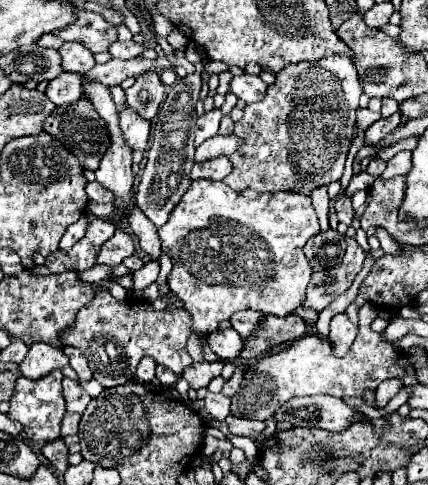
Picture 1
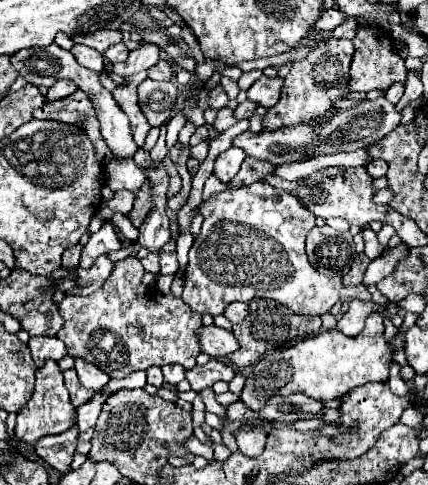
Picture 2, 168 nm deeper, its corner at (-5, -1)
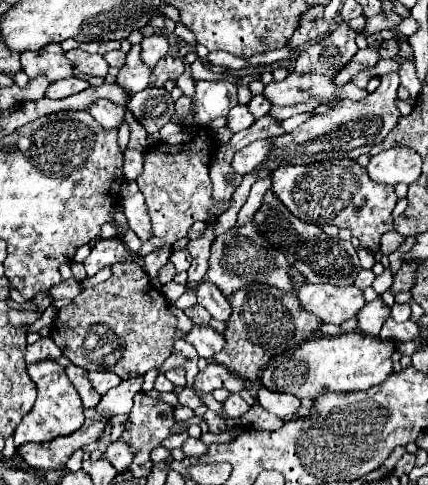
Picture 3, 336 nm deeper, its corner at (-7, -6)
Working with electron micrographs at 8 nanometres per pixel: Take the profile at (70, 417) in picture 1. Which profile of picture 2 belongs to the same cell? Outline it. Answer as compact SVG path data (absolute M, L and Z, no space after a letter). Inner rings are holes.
M97 393L91 401L87 401L81 407L77 407L77 427L79 427L81 433L87 431L87 429L91 429L95 425L103 403L105 403L105 397L101 397L101 393Z

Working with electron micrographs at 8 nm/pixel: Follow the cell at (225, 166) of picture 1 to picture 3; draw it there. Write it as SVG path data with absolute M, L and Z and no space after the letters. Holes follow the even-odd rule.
M255 140L255 142L247 144L245 148L237 150L235 158L233 158L235 172L237 174L249 174L255 166L259 166L267 158L271 148L273 148L271 140Z

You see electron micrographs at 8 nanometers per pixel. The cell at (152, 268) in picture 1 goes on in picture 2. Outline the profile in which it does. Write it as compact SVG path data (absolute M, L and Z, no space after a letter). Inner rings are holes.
M163 253L159 257L159 265L161 265L161 275L175 275L177 273L177 257L175 253Z

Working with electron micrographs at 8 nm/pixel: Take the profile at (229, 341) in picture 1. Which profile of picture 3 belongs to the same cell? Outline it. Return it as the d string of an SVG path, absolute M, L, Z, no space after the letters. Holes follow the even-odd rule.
M197 324L187 332L185 340L191 346L195 346L199 358L207 358L207 360L211 360L227 344L225 338L219 332L215 332L213 328L209 328L209 326L197 326Z

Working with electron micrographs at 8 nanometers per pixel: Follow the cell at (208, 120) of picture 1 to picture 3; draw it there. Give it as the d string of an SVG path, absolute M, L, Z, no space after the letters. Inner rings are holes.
M237 104L227 116L227 128L231 128L233 132L241 132L249 128L253 122L255 122L255 116L249 112L245 104Z

